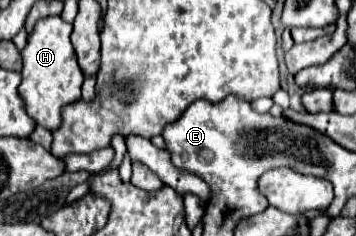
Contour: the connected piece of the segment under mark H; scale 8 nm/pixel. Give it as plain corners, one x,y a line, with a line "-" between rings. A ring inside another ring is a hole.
49,16
45,20
39,20
35,24
35,30
33,34
29,36
29,42
27,46
23,48
21,56
23,56
23,82
19,86
19,92
21,96
25,96
25,106
27,106
27,114
43,128
49,128
49,130
55,130
61,126
61,108
71,104
71,102
77,102
81,100
81,84
83,84
83,72
77,64
77,56
75,56
75,50
71,46
71,36
73,32
73,26
69,22
65,22
61,16

